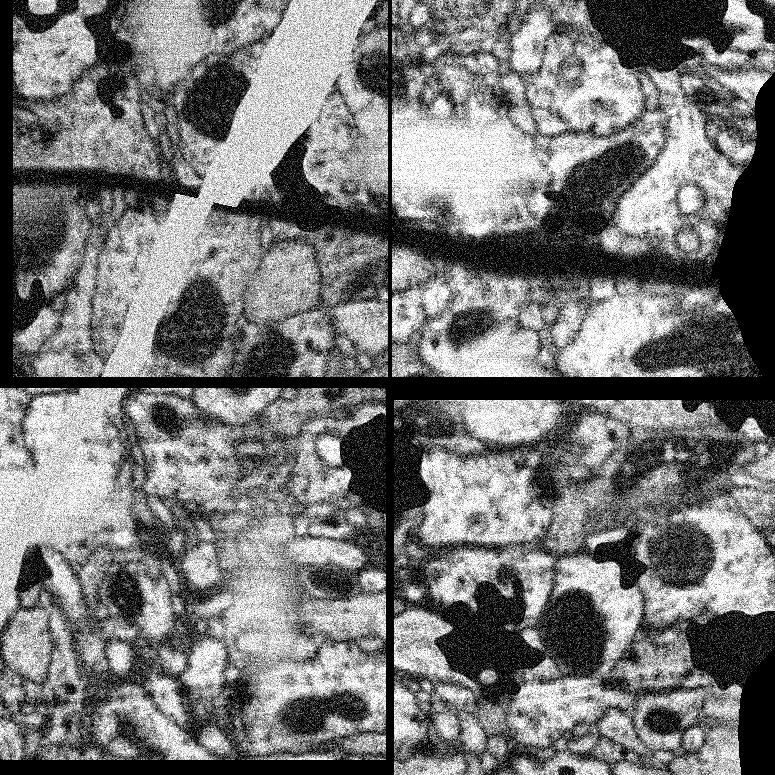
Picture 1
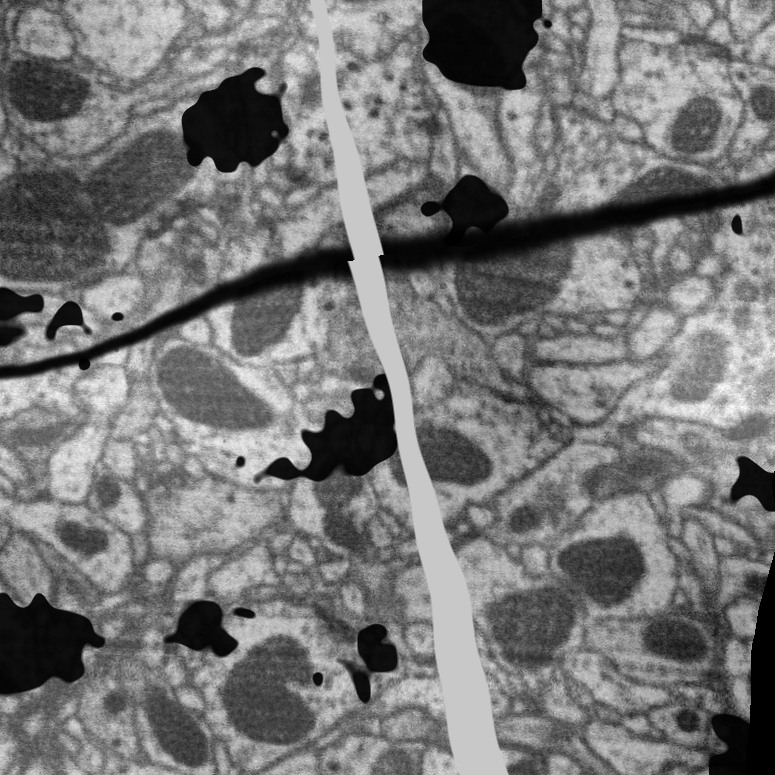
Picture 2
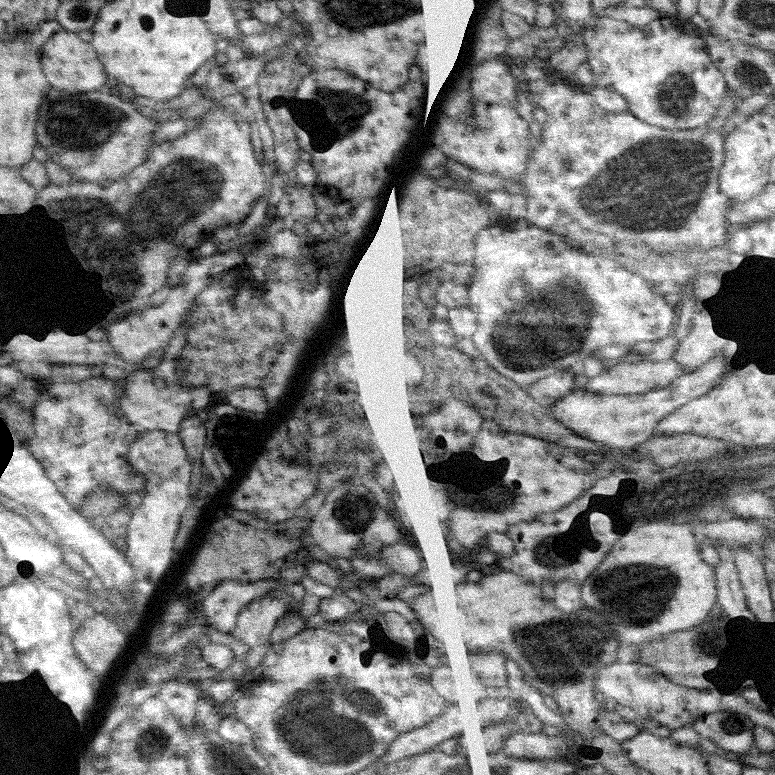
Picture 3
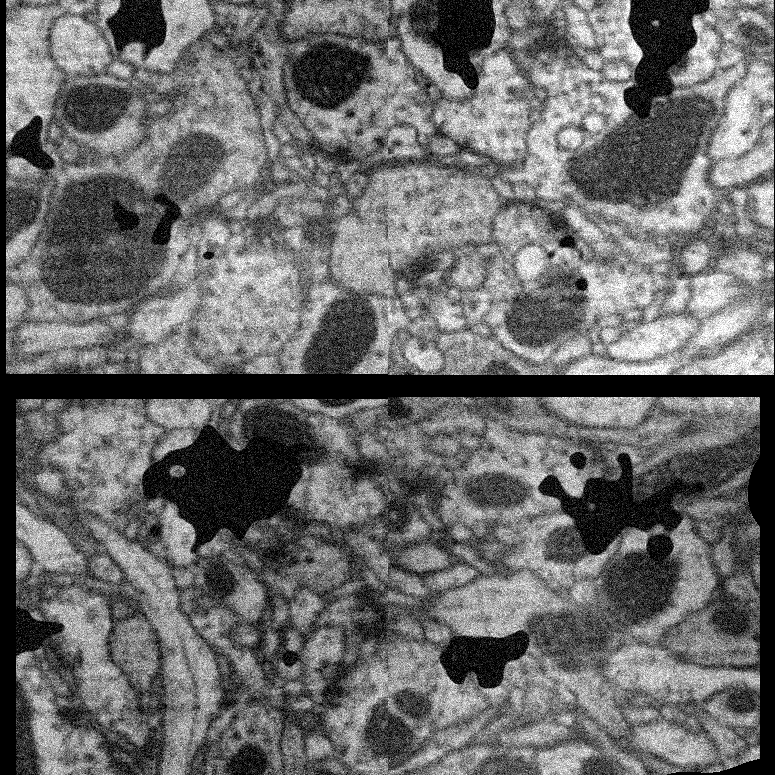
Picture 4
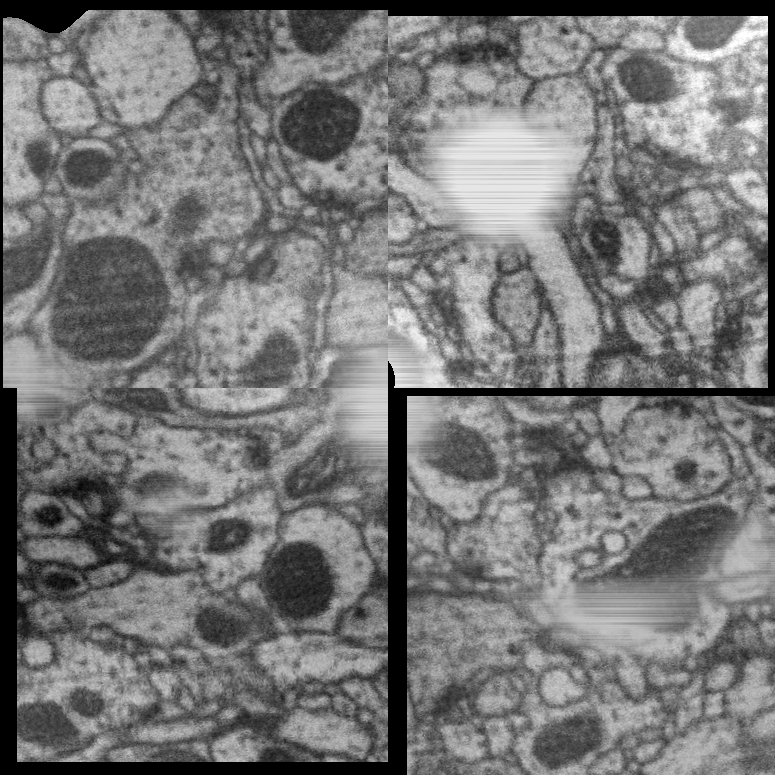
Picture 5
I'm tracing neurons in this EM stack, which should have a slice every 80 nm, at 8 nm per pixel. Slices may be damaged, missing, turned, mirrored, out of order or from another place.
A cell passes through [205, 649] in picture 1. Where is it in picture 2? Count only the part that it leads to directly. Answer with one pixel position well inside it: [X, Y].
[254, 567]

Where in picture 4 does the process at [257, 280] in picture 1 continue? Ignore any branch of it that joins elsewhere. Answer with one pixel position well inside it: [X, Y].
[361, 254]

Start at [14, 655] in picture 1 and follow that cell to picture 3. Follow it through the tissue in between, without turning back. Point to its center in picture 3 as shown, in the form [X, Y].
[100, 645]

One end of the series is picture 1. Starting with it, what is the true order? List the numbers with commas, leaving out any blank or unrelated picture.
1, 5, 4, 3, 2

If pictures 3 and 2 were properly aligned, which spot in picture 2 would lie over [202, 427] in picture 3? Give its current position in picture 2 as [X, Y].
[145, 363]

